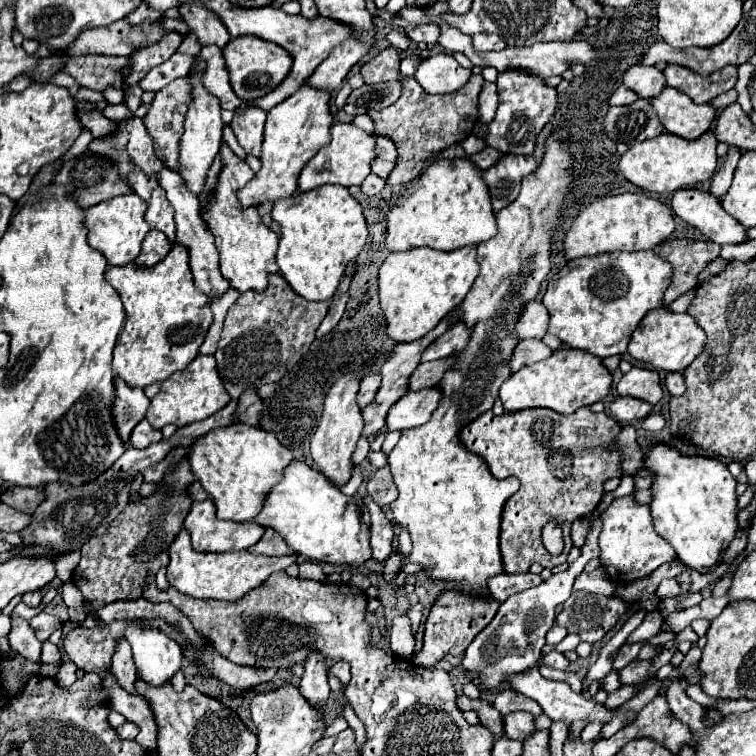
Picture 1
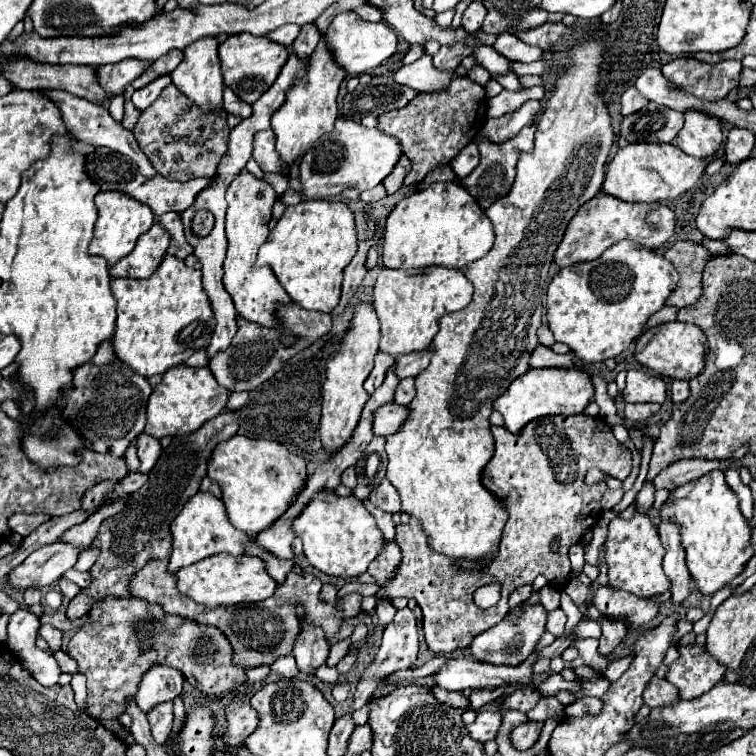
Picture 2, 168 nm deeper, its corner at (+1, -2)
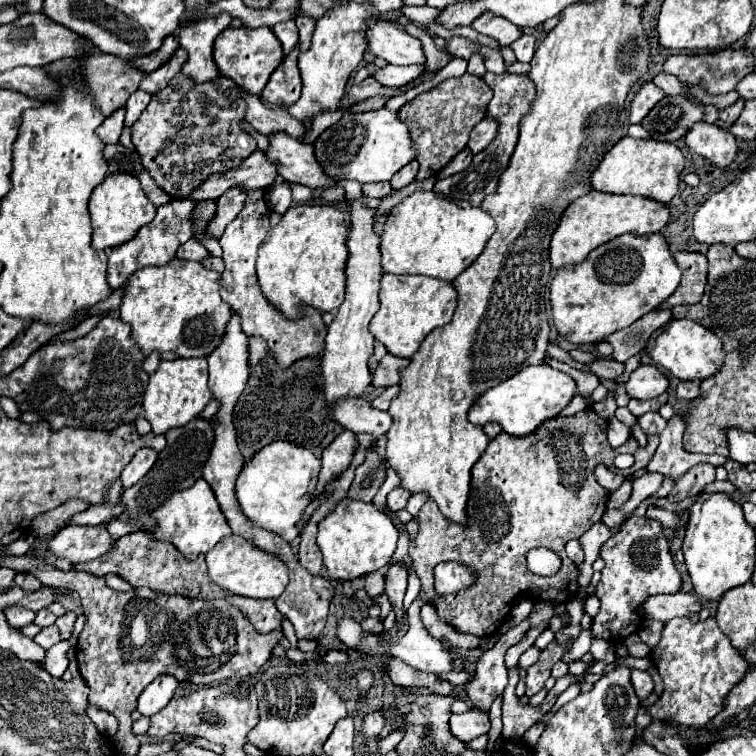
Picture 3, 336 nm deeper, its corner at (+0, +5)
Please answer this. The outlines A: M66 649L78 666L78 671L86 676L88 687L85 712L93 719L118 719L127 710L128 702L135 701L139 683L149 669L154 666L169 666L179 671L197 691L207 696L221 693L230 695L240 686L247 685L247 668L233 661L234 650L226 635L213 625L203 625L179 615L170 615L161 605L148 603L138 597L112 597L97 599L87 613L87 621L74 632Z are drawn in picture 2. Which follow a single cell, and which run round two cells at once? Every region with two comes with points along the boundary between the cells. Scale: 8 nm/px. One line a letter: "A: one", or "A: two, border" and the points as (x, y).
A: one

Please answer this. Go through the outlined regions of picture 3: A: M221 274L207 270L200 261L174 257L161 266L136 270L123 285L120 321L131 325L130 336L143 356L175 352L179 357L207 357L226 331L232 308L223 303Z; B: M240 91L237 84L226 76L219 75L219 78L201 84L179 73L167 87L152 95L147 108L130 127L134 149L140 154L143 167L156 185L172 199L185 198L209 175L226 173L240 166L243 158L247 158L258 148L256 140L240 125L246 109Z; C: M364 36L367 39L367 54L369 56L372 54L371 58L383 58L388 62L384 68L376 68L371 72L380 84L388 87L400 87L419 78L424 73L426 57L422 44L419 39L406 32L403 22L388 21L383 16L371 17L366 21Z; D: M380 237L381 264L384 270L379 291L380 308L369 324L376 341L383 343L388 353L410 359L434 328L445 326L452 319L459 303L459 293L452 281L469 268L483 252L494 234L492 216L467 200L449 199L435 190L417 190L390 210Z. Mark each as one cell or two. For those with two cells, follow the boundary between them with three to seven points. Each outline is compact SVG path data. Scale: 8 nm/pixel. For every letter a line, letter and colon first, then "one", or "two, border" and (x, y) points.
A: one
B: one
C: two, border (425, 63), (406, 64), (388, 64)
D: two, border (384, 272), (424, 274), (451, 281)

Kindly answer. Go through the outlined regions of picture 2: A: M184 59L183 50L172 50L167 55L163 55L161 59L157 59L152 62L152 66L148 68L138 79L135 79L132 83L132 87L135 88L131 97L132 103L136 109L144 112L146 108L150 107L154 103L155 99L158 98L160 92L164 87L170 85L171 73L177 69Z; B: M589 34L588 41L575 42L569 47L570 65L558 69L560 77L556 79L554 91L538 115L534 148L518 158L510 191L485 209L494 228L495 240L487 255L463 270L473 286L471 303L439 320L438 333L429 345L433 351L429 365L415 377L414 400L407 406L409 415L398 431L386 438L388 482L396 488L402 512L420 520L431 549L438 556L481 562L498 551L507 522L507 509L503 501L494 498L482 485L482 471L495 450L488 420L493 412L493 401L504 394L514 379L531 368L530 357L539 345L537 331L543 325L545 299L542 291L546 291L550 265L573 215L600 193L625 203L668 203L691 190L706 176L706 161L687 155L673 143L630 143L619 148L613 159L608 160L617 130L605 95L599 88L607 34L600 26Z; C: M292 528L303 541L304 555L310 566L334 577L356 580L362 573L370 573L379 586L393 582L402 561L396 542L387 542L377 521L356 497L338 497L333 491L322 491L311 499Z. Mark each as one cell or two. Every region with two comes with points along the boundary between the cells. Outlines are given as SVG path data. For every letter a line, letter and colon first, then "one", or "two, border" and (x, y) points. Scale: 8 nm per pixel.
A: two, border (170, 75), (164, 74), (135, 90)
B: two, border (609, 161), (604, 168), (601, 192)
C: two, border (387, 542), (381, 548), (380, 553), (367, 566), (367, 571)

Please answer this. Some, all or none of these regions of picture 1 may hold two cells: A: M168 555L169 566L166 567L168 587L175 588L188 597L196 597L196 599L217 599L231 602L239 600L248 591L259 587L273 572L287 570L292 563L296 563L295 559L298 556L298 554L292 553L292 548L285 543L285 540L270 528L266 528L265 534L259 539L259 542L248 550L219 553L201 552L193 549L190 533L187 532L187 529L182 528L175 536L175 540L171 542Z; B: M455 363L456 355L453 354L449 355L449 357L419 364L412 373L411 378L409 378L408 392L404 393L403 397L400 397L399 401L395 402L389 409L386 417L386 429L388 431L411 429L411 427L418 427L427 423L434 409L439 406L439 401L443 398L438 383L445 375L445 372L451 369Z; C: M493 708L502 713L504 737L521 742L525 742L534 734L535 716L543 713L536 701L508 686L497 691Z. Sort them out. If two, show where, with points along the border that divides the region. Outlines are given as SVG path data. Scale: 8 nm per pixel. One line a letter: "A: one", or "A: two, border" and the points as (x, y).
A: two, border (248, 551), (274, 556), (291, 553)
B: two, border (437, 385), (423, 387), (409, 390)
C: two, border (502, 715), (508, 712), (523, 710), (530, 712), (534, 716)

